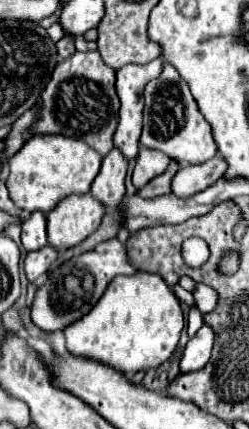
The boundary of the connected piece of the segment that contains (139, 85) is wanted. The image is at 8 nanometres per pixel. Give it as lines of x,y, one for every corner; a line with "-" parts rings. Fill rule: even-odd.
159,59
147,65
125,65
117,71
117,95
121,101
119,125
115,131
115,147
127,159
135,159
139,153
141,119
143,119
143,89
147,81
159,77
163,63

